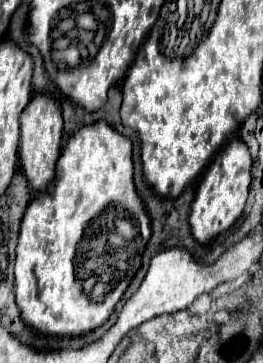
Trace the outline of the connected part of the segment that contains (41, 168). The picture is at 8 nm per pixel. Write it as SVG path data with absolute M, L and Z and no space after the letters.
M36 93L20 115L22 141L20 141L20 165L32 189L44 191L54 179L54 167L62 147L62 109L46 93Z

